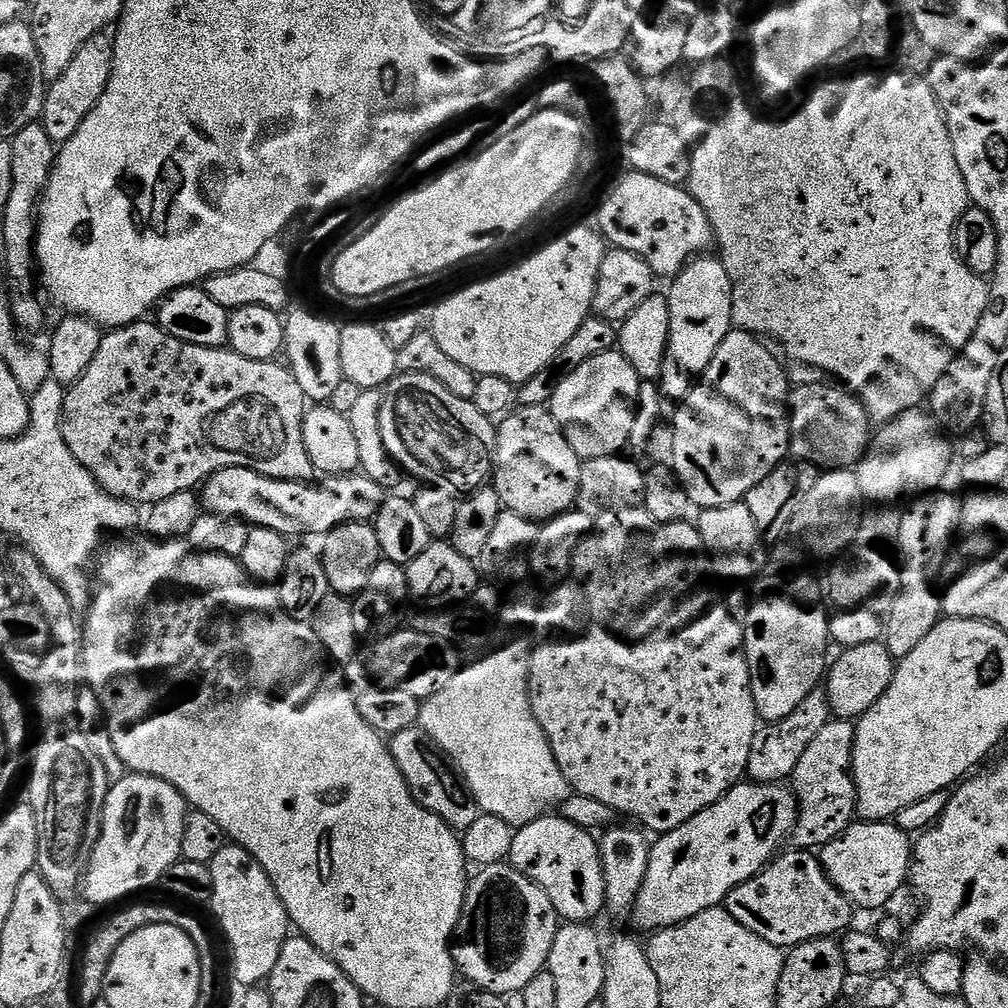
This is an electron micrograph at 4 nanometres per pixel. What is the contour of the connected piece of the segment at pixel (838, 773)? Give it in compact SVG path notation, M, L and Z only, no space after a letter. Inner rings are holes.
M833 718L822 731L810 742L806 754L802 754L798 766L792 771L790 787L795 795L798 805L796 810L796 824L792 828L791 843L800 850L816 850L825 844L829 844L834 838L838 838L857 819L856 811L856 787L852 777L852 751L854 750L854 738L856 726L853 721Z

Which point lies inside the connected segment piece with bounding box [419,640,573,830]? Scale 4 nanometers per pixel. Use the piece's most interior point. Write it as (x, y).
(482, 720)

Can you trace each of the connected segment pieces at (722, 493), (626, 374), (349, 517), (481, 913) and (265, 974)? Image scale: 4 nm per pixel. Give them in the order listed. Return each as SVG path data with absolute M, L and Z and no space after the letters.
M728 332L710 366L679 401L672 420L670 466L697 509L741 503L762 478L789 459L790 383L781 357L767 346L753 333Z
M613 350L582 362L574 374L563 377L556 385L548 409L581 461L614 456L629 447L641 383L630 362L618 350Z
M227 468L218 470L208 477L202 485L202 491L204 491L204 504L208 507L205 509L211 515L232 516L235 520L242 520L249 526L278 530L278 534L282 534L285 538L293 538L292 536L320 538L337 528L339 524L371 521L386 499L386 489L362 474L330 476L321 481L321 484L316 484L317 482L299 480L275 480L249 468Z
M505 862L502 864L490 864L479 869L480 872L471 877L468 881L468 893L464 899L462 906L462 914L460 921L454 933L454 939L451 941L452 960L456 963L456 971L461 977L464 976L472 984L477 984L477 989L480 992L494 992L497 996L504 998L509 994L507 992L523 993L526 982L530 982L530 978L534 978L534 974L545 971L550 958L550 950L554 946L554 938L558 934L558 930L562 926L562 921L559 914L554 910L554 902L550 902L550 898L541 890L539 884L534 883L530 878L526 878L516 868L512 867L511 863Z
M229 843L212 859L210 865L212 878L212 898L210 907L216 911L220 919L220 928L232 947L232 976L243 986L260 986L271 976L278 962L278 954L282 954L282 946L290 936L290 921L266 870L248 851L239 844Z

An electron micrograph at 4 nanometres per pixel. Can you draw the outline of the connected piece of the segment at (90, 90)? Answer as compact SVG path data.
M101 34L90 38L78 54L74 54L74 62L62 70L62 74L57 80L51 81L47 85L44 94L44 108L40 111L40 120L46 134L52 139L56 146L62 146L82 126L86 114L98 106L98 98L106 90L110 82L110 70L112 69L112 41L113 37L108 34Z

